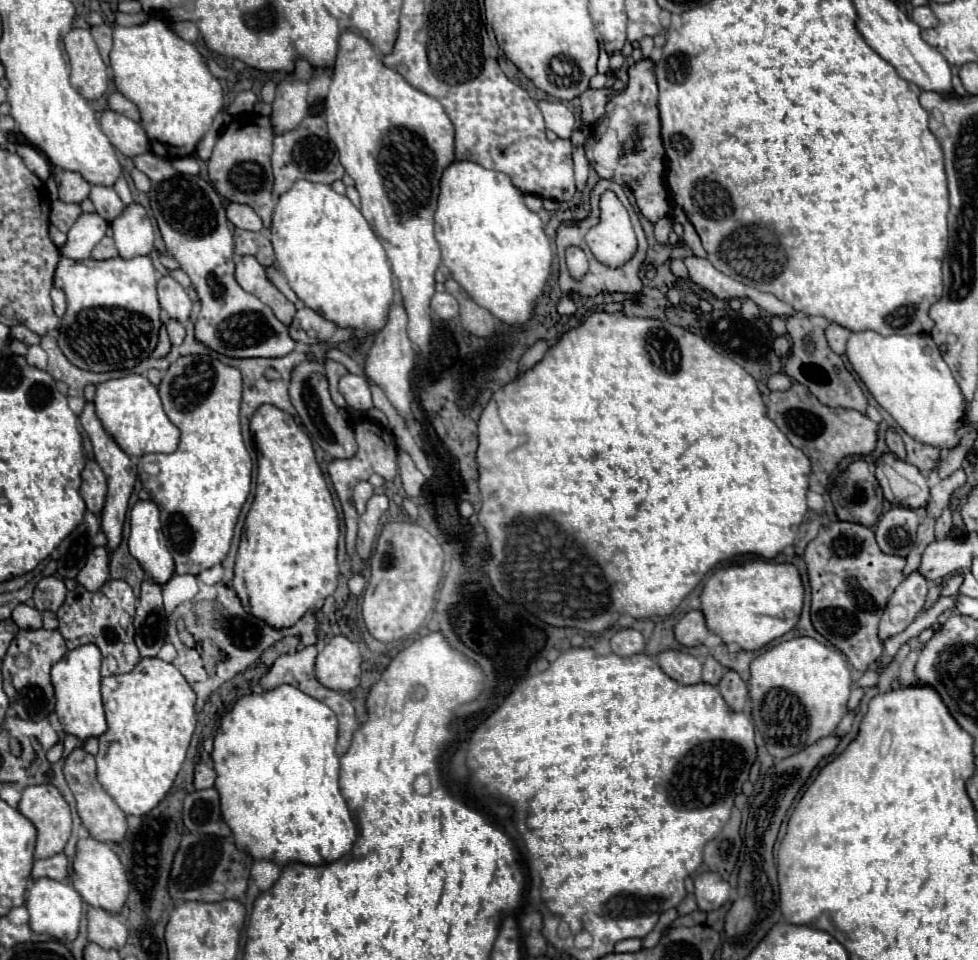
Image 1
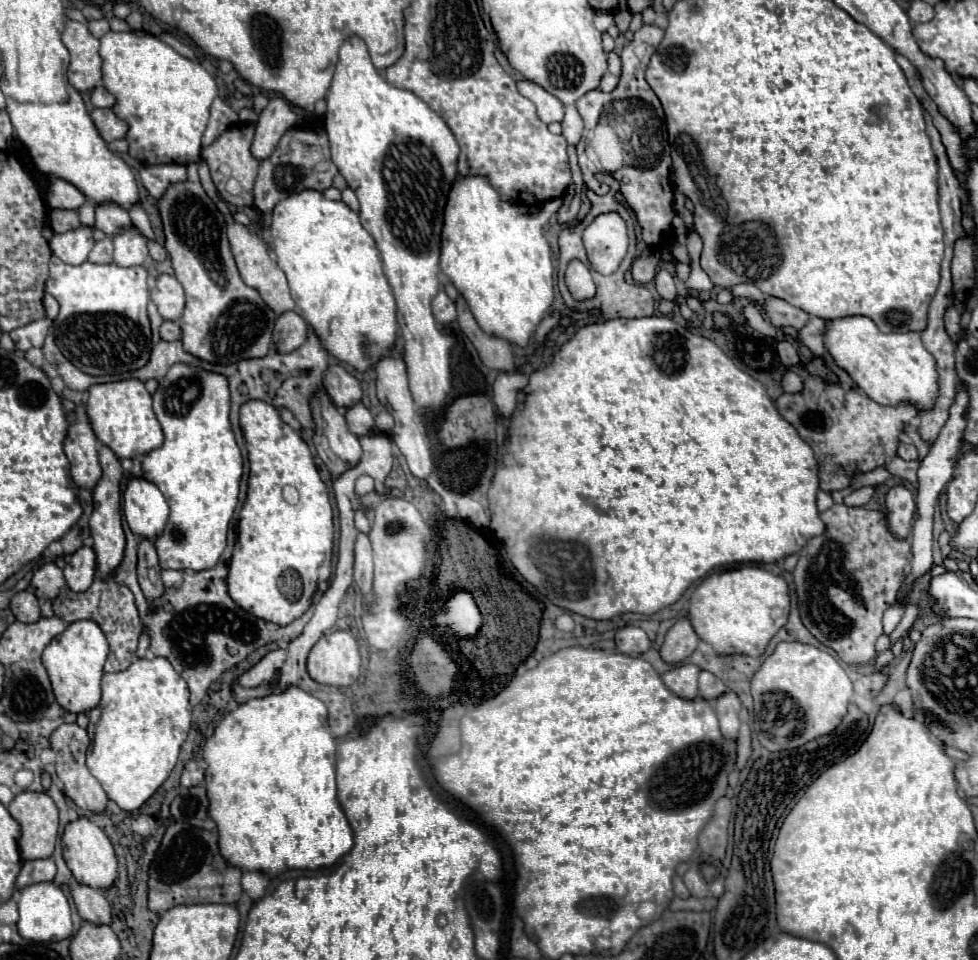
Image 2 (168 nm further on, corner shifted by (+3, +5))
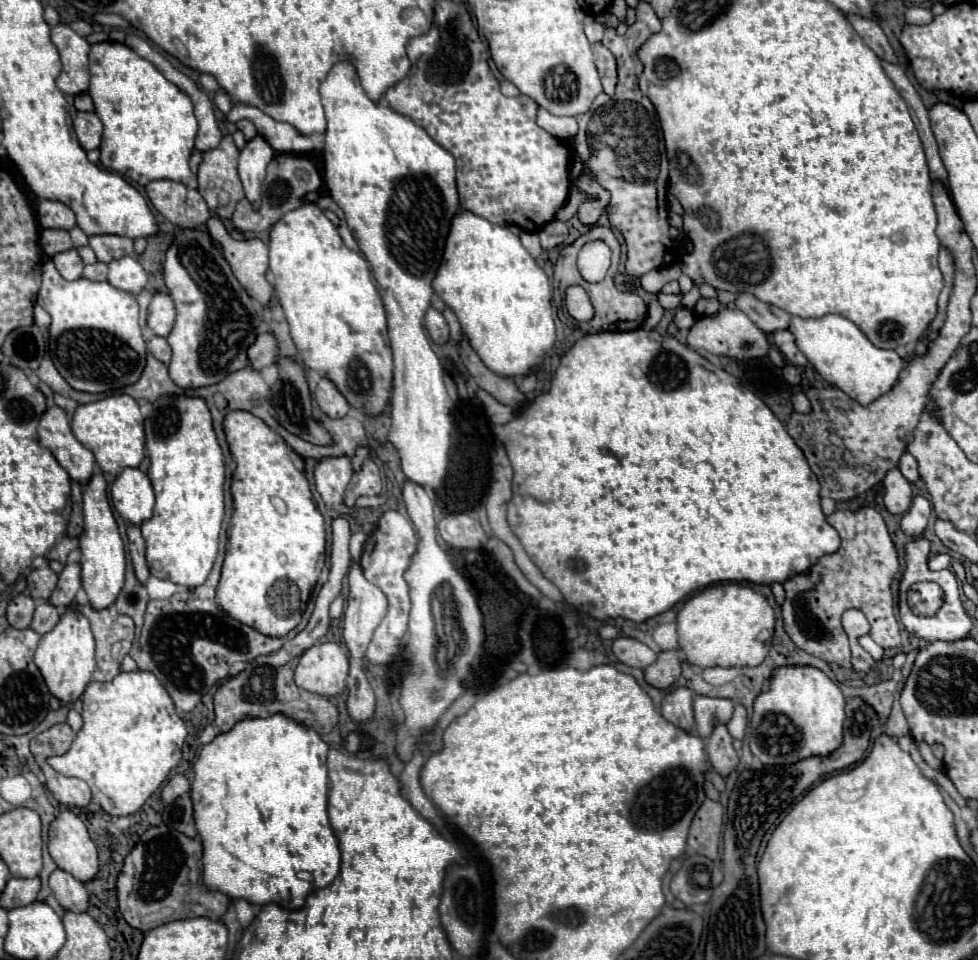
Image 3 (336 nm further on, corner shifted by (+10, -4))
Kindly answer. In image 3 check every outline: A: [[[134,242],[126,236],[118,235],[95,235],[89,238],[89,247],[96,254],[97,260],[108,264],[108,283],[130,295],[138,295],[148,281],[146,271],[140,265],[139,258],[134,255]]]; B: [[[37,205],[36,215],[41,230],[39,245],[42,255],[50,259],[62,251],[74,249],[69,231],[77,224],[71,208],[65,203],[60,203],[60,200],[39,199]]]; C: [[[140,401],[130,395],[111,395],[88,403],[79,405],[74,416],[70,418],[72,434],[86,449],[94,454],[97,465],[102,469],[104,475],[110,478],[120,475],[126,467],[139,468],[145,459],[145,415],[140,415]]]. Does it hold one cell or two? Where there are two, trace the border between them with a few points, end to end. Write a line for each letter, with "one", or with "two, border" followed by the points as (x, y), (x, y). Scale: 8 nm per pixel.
A: two, border (133, 255), (123, 254), (119, 258), (106, 263)
B: two, border (41, 230), (43, 228), (62, 228), (68, 231)
C: one

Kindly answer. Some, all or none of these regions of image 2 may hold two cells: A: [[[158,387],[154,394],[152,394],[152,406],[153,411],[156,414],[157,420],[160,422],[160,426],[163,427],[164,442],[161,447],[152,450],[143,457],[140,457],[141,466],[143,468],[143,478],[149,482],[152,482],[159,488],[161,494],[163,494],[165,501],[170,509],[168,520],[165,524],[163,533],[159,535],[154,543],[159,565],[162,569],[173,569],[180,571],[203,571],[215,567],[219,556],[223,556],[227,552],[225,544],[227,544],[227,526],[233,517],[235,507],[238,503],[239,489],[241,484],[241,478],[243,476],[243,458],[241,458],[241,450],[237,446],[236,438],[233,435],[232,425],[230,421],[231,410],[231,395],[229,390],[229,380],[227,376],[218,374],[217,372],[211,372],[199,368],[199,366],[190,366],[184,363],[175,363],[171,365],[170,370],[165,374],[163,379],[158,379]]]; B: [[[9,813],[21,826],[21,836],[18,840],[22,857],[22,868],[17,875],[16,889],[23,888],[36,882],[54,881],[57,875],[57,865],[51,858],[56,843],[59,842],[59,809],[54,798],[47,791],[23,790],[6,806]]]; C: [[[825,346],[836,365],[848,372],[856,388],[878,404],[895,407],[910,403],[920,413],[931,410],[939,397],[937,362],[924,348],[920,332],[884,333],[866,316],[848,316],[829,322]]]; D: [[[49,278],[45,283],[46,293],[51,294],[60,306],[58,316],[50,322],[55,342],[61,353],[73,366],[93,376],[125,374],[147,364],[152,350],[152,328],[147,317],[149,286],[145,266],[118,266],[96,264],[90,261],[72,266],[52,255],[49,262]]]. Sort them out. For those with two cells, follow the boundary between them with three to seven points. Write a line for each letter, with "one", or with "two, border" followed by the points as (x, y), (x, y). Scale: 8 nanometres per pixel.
A: one
B: two, border (50, 857), (24, 859), (22, 861)
C: one
D: one

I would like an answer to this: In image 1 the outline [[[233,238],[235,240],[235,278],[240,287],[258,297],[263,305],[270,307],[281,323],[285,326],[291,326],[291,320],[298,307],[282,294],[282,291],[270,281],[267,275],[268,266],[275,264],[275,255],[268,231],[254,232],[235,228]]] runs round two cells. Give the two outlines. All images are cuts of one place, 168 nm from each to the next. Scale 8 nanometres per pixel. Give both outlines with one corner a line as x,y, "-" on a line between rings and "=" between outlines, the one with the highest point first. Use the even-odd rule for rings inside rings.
235,228
233,238
235,256
250,254
256,257
265,269
275,264
275,255
268,231
254,232
=
250,254
235,256
235,278
244,291
258,297
263,305
270,307
281,323
291,326
298,307
270,281
267,270
256,257

